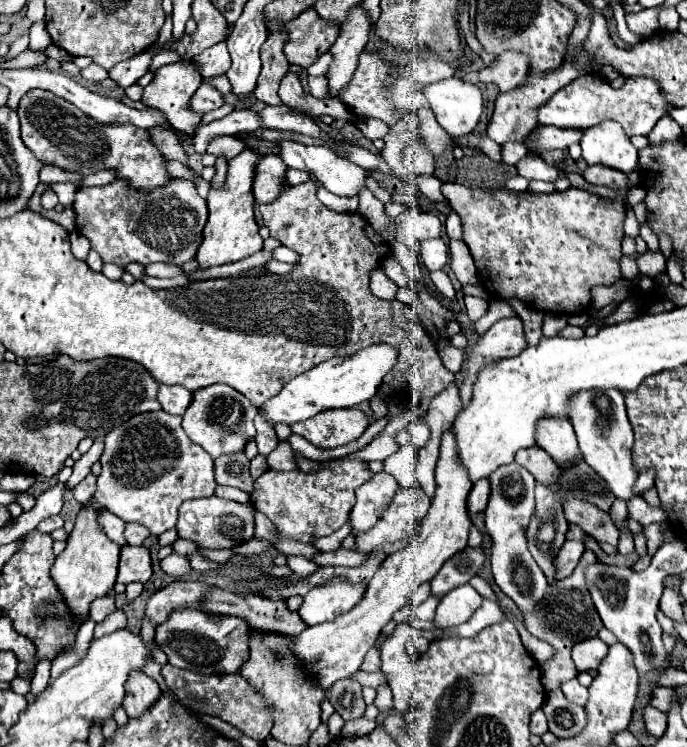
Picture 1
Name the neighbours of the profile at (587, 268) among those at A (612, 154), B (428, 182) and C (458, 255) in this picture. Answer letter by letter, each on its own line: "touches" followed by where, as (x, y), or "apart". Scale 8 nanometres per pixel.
A: apart
B: touches (441, 191)
C: touches (476, 270)

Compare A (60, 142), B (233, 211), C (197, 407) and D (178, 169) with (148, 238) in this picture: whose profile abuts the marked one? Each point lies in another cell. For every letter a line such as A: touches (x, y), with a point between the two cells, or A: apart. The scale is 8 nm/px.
A: touches (140, 190)
B: touches (202, 228)
C: apart
D: touches (185, 179)

